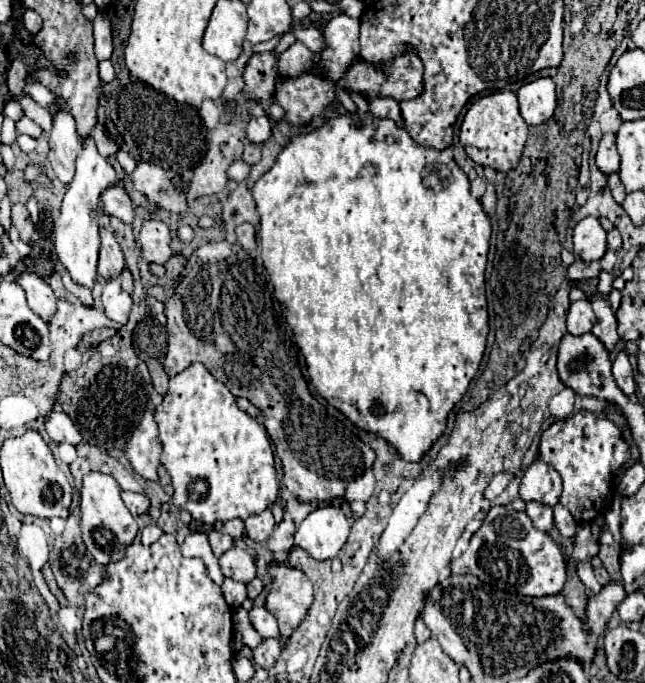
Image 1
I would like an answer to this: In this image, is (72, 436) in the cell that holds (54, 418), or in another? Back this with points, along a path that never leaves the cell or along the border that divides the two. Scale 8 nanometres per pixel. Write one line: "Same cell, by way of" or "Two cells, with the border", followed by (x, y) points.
Same cell, by way of (64, 427)

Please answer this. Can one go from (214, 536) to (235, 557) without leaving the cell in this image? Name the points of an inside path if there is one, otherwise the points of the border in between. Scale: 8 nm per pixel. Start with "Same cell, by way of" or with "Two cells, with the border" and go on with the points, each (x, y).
Two cells, with the border (218, 557), (222, 556), (222, 554), (224, 554), (226, 550), (229, 550), (230, 548), (232, 548), (232, 546), (235, 546), (237, 543)

